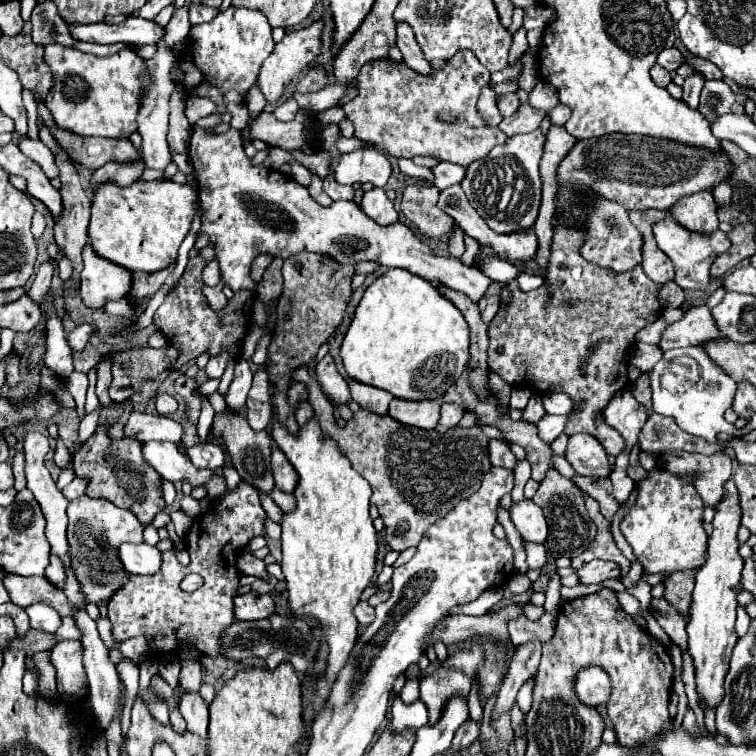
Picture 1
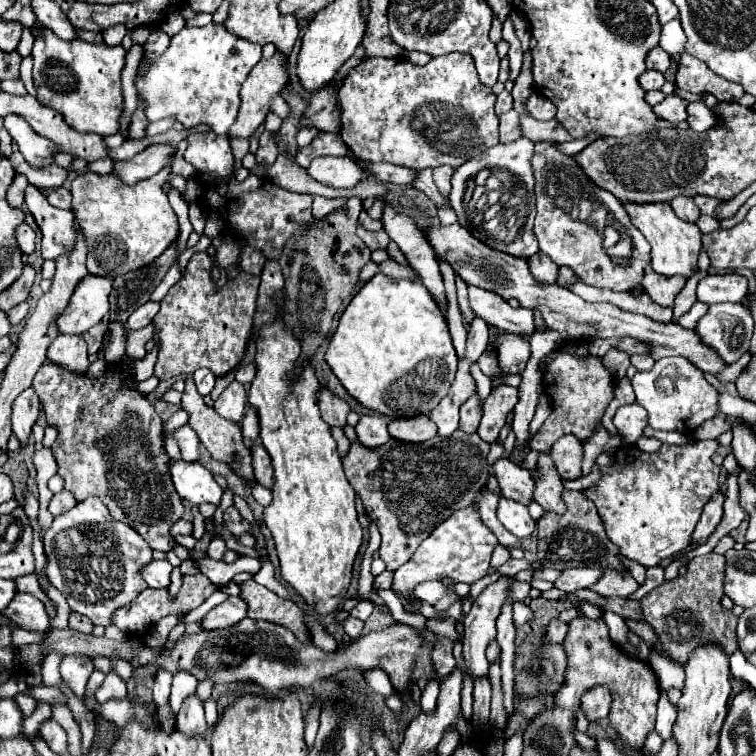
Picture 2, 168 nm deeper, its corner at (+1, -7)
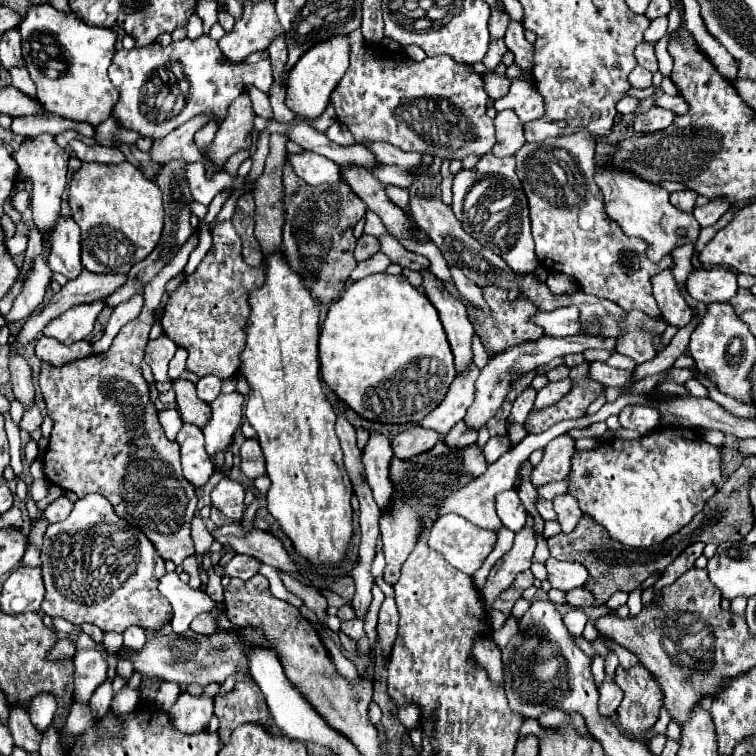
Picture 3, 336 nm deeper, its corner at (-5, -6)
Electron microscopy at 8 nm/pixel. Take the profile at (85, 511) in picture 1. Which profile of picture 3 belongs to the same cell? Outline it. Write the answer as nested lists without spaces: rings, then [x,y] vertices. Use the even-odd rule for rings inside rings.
[[[98,494],[80,498],[74,504],[72,514],[56,524],[50,524],[44,534],[42,546],[42,578],[46,586],[46,598],[42,610],[46,614],[62,616],[72,624],[96,624],[102,632],[114,630],[124,632],[128,626],[142,626],[150,630],[162,630],[172,618],[170,602],[158,592],[158,578],[166,574],[164,560],[156,554],[154,544],[144,536],[142,530],[130,526],[126,520],[118,518],[112,504]]]

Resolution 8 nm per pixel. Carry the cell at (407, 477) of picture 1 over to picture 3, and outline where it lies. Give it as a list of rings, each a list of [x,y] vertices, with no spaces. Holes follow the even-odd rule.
[[[438,442],[426,454],[418,454],[418,458],[408,458],[402,462],[400,458],[392,458],[390,462],[390,480],[394,482],[394,502],[390,502],[390,510],[380,514],[380,534],[382,534],[382,550],[386,556],[384,580],[394,584],[402,570],[402,562],[414,550],[414,542],[418,540],[418,532],[430,530],[438,518],[438,508],[446,496],[466,486],[474,478],[486,472],[488,464],[482,454],[482,448],[474,442],[466,448],[450,448],[446,442]]]

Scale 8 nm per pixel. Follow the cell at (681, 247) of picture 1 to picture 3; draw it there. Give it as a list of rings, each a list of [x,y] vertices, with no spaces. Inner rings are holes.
[[[596,156],[596,176],[594,176],[596,184],[604,194],[606,212],[612,220],[616,220],[622,226],[622,230],[628,236],[638,236],[648,244],[652,262],[660,262],[662,258],[670,256],[678,242],[694,244],[698,240],[698,234],[700,234],[698,220],[692,214],[678,212],[670,204],[668,200],[670,194],[662,186],[644,182],[630,172],[618,172],[618,170],[612,172],[610,168],[604,168],[606,160],[610,160],[610,156]],[[680,230],[684,230],[684,234],[680,234]]]

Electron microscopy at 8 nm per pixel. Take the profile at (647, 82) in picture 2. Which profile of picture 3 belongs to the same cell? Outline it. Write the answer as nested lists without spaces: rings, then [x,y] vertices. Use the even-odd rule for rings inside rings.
[[[636,66],[636,68],[630,72],[628,80],[630,80],[632,88],[640,88],[640,90],[644,90],[644,88],[650,88],[650,86],[652,86],[652,72],[642,70],[640,66]]]

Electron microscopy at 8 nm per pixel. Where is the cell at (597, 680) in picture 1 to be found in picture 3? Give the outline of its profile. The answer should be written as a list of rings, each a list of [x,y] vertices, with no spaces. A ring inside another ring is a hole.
[[[606,678],[600,686],[598,686],[598,692],[600,692],[600,700],[598,700],[598,714],[600,716],[614,716],[618,704],[622,702],[624,698],[624,692],[614,684],[612,678]]]

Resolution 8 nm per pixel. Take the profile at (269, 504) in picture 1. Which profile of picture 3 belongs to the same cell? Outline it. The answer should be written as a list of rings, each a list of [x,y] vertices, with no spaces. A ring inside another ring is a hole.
[[[164,410],[164,412],[158,412],[158,420],[160,420],[160,424],[162,424],[166,436],[168,436],[170,440],[176,440],[178,430],[184,426],[184,422],[182,422],[178,410]]]

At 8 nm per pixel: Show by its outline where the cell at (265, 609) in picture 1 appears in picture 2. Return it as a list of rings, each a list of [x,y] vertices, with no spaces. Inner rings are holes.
[[[228,597],[224,603],[220,603],[214,609],[210,609],[202,617],[200,625],[206,631],[210,631],[210,629],[222,629],[222,627],[230,627],[232,623],[238,623],[244,617],[246,617],[244,601],[240,597]]]

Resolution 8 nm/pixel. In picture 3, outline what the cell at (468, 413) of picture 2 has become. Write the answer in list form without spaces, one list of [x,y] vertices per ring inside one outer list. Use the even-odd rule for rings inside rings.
[[[458,422],[458,424],[446,434],[444,442],[446,442],[448,446],[458,446],[458,448],[462,448],[462,446],[468,446],[468,444],[476,442],[476,438],[478,438],[478,432],[476,432],[476,430],[470,430],[470,426],[466,426],[466,422]]]

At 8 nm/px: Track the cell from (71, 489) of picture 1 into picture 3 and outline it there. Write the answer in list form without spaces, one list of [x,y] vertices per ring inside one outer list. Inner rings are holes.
[[[60,496],[56,498],[52,504],[48,504],[44,516],[48,522],[62,522],[70,512],[72,512],[72,502],[66,498],[66,496]]]

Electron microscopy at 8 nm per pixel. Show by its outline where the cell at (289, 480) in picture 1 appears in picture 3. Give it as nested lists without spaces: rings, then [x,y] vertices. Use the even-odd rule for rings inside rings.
[[[246,440],[240,448],[240,456],[242,456],[240,470],[250,480],[254,480],[258,476],[266,476],[266,460],[262,458],[262,448],[256,440]]]

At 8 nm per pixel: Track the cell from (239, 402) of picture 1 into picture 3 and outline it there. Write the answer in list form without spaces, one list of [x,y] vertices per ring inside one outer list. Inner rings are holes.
[[[238,392],[232,394],[220,394],[214,402],[210,402],[212,418],[202,428],[206,438],[206,452],[210,456],[226,454],[226,450],[232,444],[232,436],[236,428],[242,424],[242,406],[244,396]]]

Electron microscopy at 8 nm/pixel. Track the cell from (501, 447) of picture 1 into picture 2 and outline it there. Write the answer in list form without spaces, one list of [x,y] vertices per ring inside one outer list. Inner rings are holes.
[[[502,457],[494,463],[494,473],[496,473],[496,479],[500,483],[502,495],[506,499],[518,501],[522,505],[530,505],[534,501],[536,485],[534,485],[530,471],[516,467],[510,459]]]

